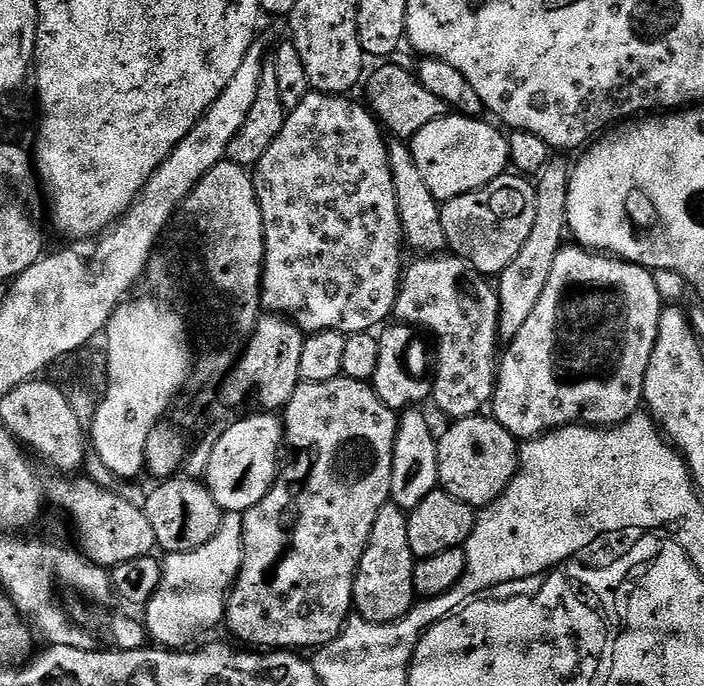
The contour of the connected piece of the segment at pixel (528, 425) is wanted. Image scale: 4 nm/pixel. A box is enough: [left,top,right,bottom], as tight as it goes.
[490,246,662,442]

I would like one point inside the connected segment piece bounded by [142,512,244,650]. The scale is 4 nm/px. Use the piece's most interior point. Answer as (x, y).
(190, 600)

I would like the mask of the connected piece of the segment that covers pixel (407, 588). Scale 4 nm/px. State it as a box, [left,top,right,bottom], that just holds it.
[352,502,418,624]

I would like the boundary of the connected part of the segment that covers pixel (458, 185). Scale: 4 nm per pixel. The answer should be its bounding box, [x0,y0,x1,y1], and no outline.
[410,114,509,202]

